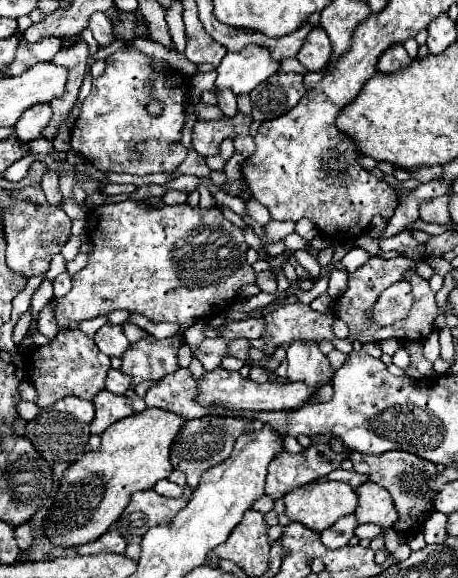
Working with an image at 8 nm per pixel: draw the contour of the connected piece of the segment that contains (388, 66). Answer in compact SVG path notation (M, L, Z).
M394 45L390 49L386 49L382 55L380 55L380 61L376 65L376 69L380 73L390 73L390 71L398 71L402 67L408 67L412 63L412 59L408 57L406 49L402 45Z

